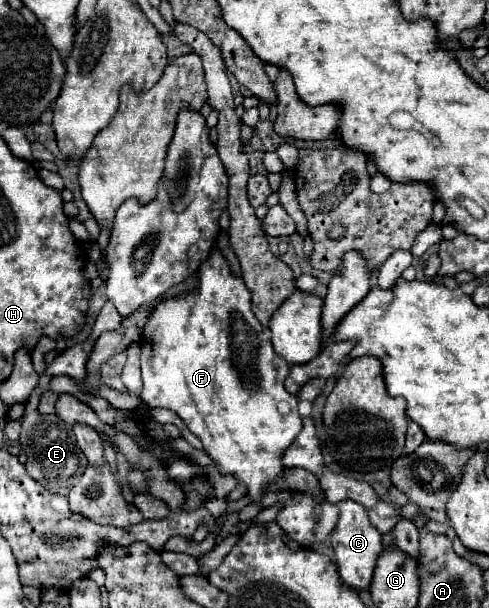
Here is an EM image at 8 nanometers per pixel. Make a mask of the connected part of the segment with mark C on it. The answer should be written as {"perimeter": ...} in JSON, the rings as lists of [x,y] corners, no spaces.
{"perimeter":[[[339,502],[337,506],[341,510],[341,516],[331,534],[331,542],[333,542],[333,550],[337,558],[337,572],[339,572],[341,582],[347,588],[355,592],[363,592],[371,586],[375,562],[379,554],[383,552],[381,534],[379,530],[375,530],[375,526],[371,526],[371,522],[367,522],[367,508],[359,506],[357,502]]]}

